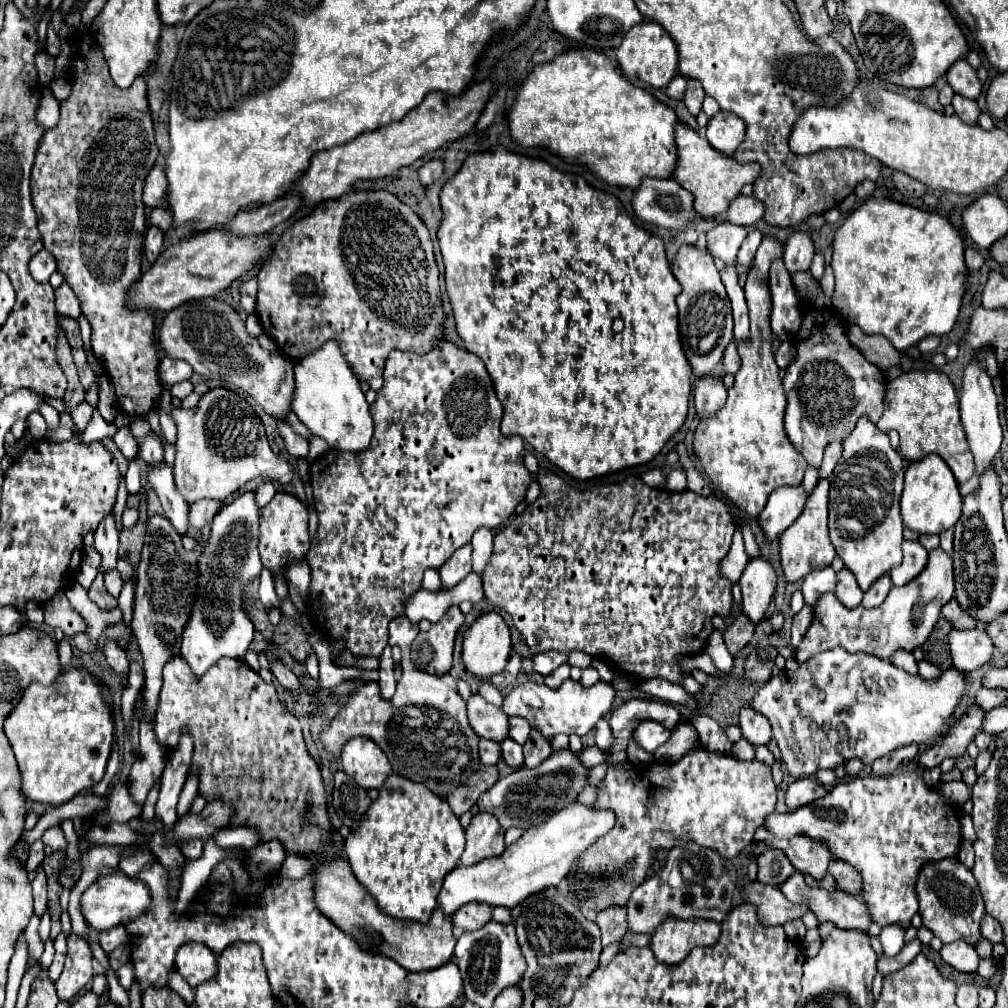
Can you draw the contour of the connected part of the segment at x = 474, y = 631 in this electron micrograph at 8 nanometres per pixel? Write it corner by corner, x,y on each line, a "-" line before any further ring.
497,612
481,614
463,634
463,662
477,678
501,674
511,654
511,632

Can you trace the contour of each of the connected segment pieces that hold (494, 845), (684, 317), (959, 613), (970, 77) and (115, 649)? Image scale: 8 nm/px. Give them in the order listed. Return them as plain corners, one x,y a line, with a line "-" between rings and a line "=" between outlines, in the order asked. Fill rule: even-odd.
479,812
477,816
473,816
471,824
465,828
467,844
465,844
465,852
461,856
461,864
471,866
475,862
501,854
501,850
505,850
503,832
505,830
501,830
501,826
499,826
497,818
493,818
493,814
=
681,246
671,264
671,270
683,288
683,292
677,296
677,306
679,306
679,338
685,358
695,378
711,376
715,366
721,362
727,344
733,338
733,316
723,280
719,276
719,270
715,268
711,254
707,250
697,250
695,246
=
951,598
949,604
945,604
945,606
941,608
941,616
943,616
945,620
949,620
949,622
953,624
953,628
975,628
975,626
979,626
979,628
985,630
985,626
981,626
981,624
977,624
973,618
969,618
969,616
957,606
957,602
955,602
953,598
=
957,60
945,74
947,82
953,86
953,90
961,96
973,98
977,100
981,94
981,82
977,80
975,70
965,62
965,60
=
107,638
103,642
103,654
109,662
109,666
117,672
117,674
127,674
127,668
129,668
129,662
127,662
127,654
125,650
111,638

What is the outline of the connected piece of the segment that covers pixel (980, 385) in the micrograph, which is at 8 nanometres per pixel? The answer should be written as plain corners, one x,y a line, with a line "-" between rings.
975,360
969,362
969,366
965,368
965,378
963,378
963,388
959,392
961,398
961,422
967,434
967,442
969,448
975,456
975,474
969,478
969,482
963,482
959,486
961,496
969,496
977,492
977,486
981,482
981,476
985,474
985,470
989,470
993,466
995,454
999,452
1001,446
1001,424
999,424
999,414
997,414
997,398
993,392
993,384
991,378
979,368
979,364

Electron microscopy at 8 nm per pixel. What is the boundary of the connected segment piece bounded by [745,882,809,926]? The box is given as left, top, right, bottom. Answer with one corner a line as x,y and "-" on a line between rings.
761,882
745,886
745,900
757,906
757,914
761,914
761,922
765,922
767,926
785,924
809,912
807,904
789,902
777,888
769,888

